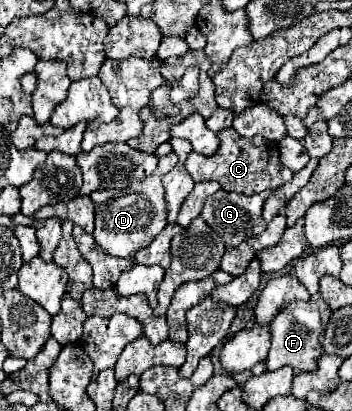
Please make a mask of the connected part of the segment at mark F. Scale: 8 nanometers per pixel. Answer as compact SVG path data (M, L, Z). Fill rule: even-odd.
M316 297L316 301L296 301L286 305L270 323L270 335L272 335L272 347L266 357L266 369L276 371L284 365L290 365L298 373L312 373L318 369L318 359L322 357L320 347L320 335L322 329L326 329L326 321L332 315L330 307L322 301L322 297Z

